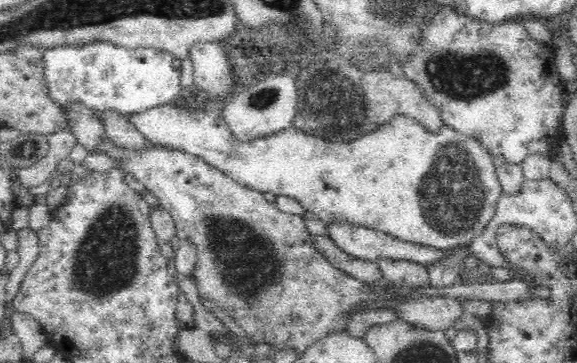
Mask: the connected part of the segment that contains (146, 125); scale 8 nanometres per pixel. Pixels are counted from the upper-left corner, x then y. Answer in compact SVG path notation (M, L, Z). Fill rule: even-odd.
M169 102L141 113L126 114L126 118L151 145L197 156L237 183L261 193L293 197L306 211L313 212L326 223L350 222L432 248L449 249L470 244L493 219L502 195L494 159L474 137L467 137L444 123L437 133L431 133L415 118L406 115L389 119L377 133L337 145L325 143L324 139L306 134L295 126L266 137L235 140L218 106L183 108Z

